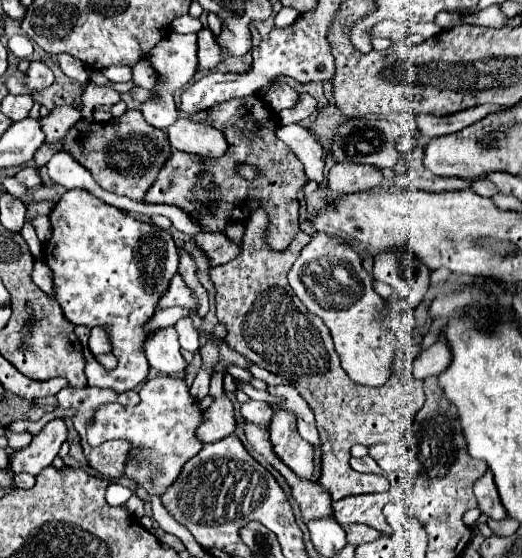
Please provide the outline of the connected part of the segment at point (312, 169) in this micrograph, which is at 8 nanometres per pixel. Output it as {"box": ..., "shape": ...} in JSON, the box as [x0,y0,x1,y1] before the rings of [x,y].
{"box":[277,125,325,183],"shape":[[[281,125],[281,129],[277,131],[277,137],[283,143],[289,143],[289,149],[305,165],[305,173],[309,177],[315,177],[317,183],[321,183],[325,149],[323,149],[317,133],[309,127],[301,127],[301,125]]]}

